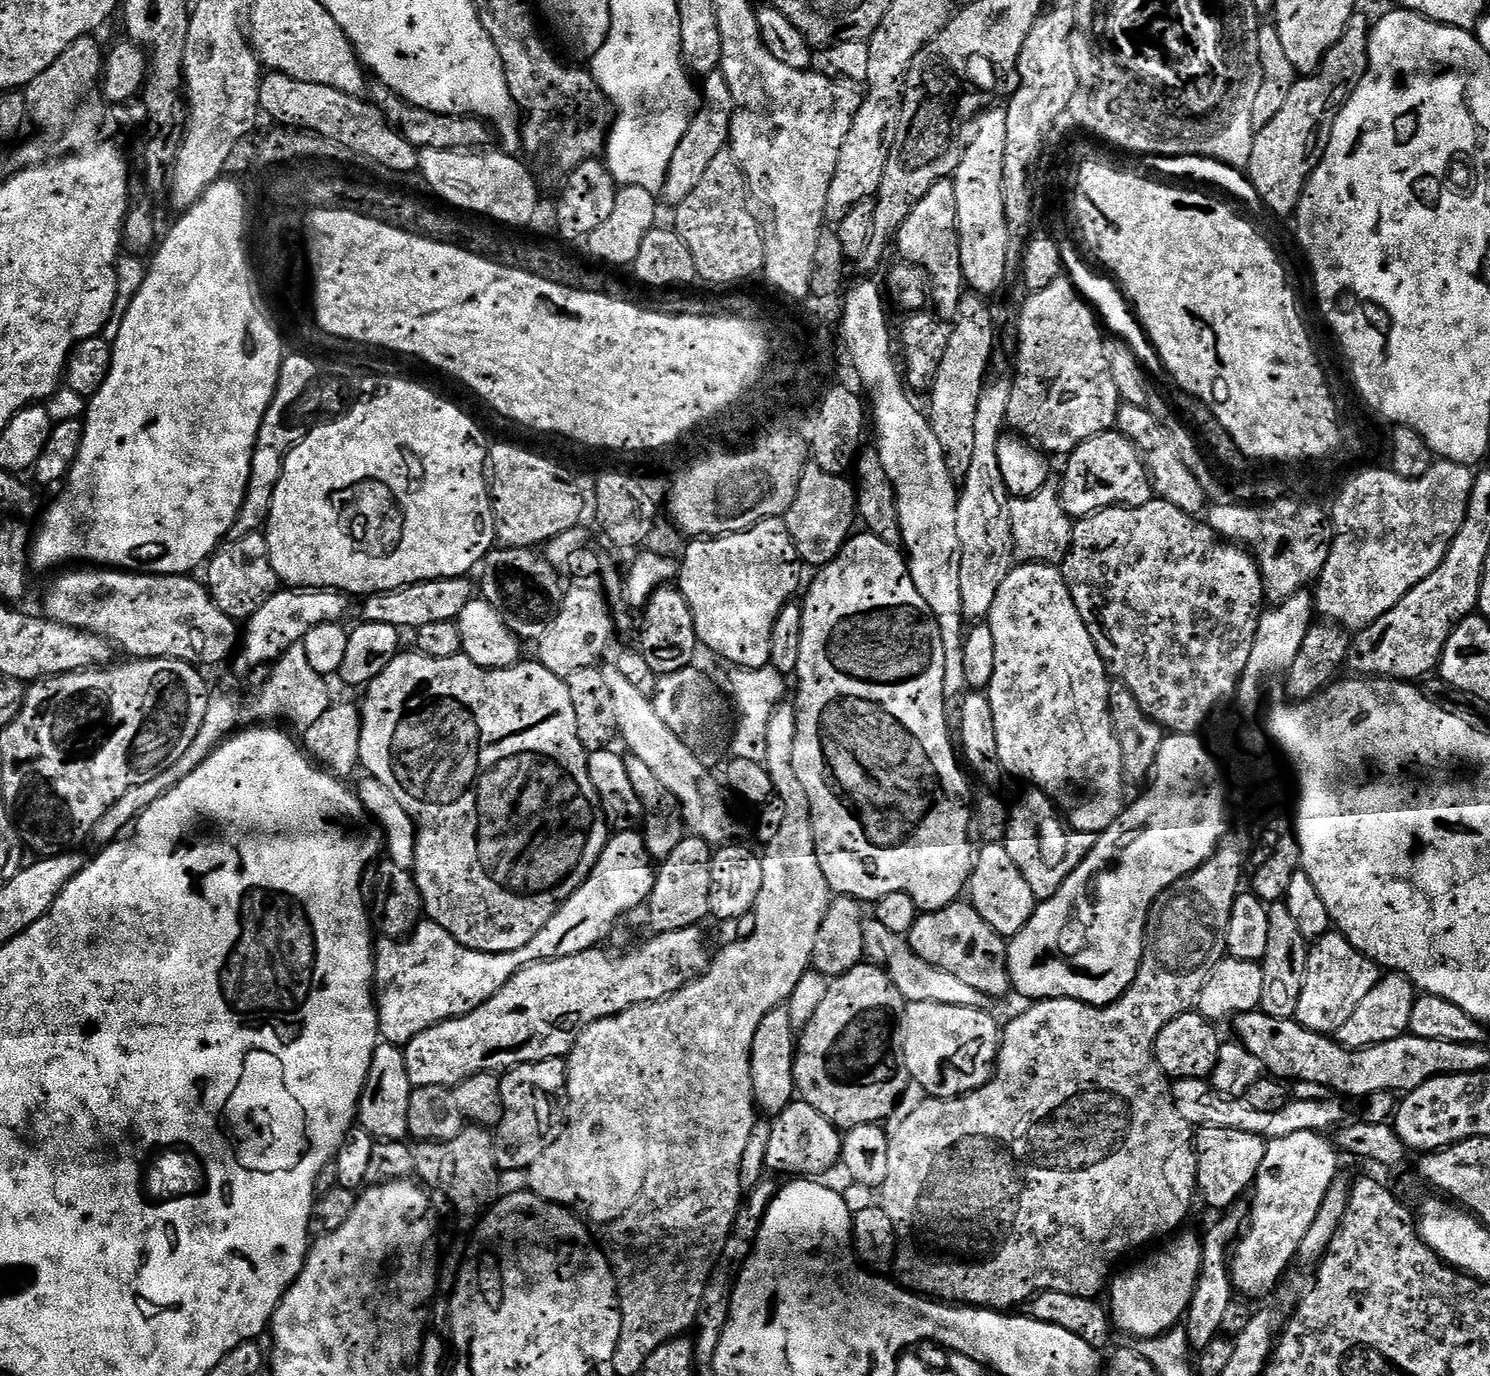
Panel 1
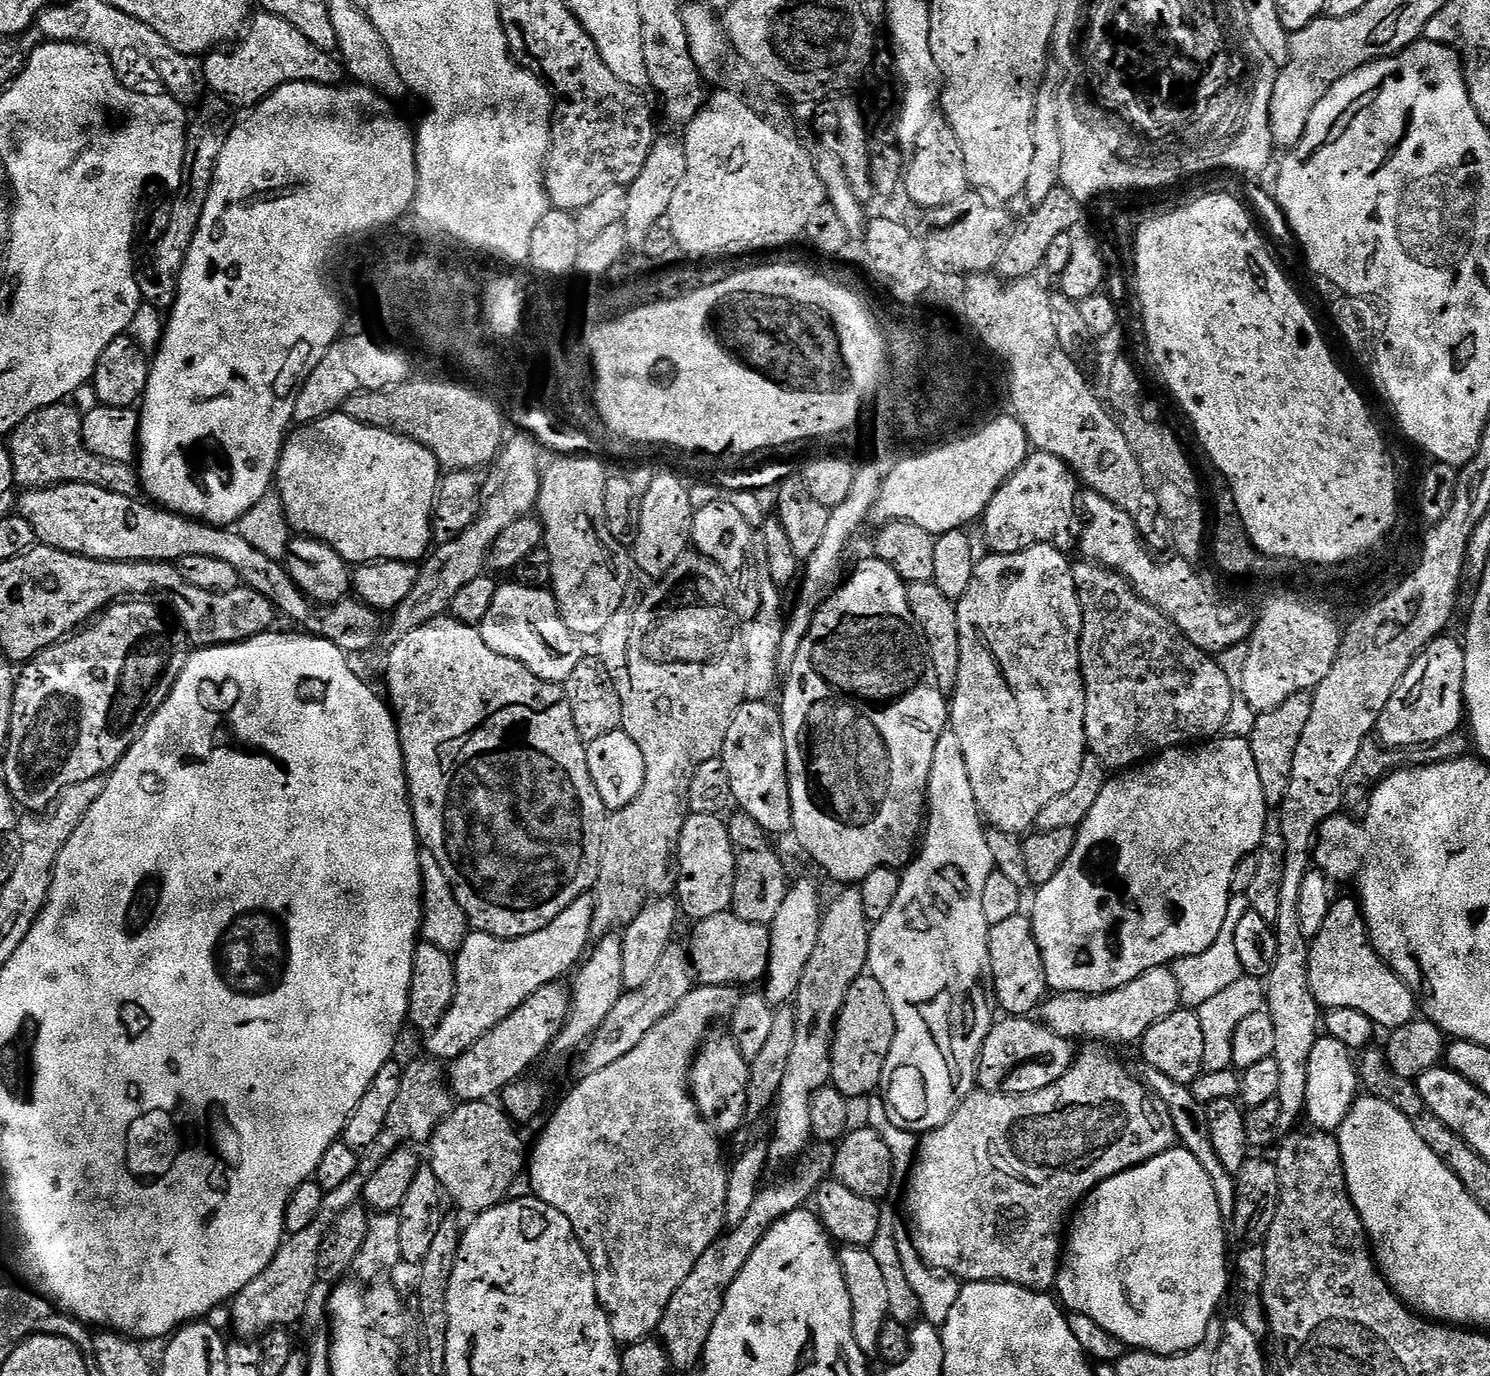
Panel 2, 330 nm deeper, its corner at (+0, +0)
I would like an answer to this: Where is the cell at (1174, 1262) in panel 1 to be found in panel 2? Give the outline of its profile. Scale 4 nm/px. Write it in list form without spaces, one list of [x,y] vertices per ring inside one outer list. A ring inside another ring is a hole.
[[[1173,1146],[1168,1151],[1150,1158],[1144,1164],[1134,1166],[1122,1174],[1114,1174],[1114,1178],[1106,1178],[1106,1182],[1099,1184],[1093,1192],[1084,1197],[1082,1206],[1075,1209],[1074,1219],[1070,1224],[1070,1235],[1067,1237],[1060,1269],[1056,1275],[1055,1295],[1069,1313],[1081,1312],[1094,1318],[1094,1322],[1098,1322],[1098,1326],[1102,1326],[1102,1330],[1110,1330],[1110,1334],[1117,1336],[1129,1349],[1144,1349],[1164,1356],[1189,1352],[1207,1341],[1208,1323],[1214,1318],[1215,1313],[1212,1311],[1219,1306],[1220,1299],[1223,1298],[1224,1291],[1228,1288],[1230,1256],[1228,1260],[1228,1244],[1224,1241],[1224,1224],[1226,1228],[1226,1217],[1220,1212],[1210,1174],[1202,1168],[1202,1162],[1198,1162],[1198,1158],[1194,1158],[1194,1154],[1190,1154],[1190,1150],[1186,1150],[1182,1146]],[[1184,1299],[1193,1300],[1194,1303],[1200,1304],[1200,1308],[1155,1308],[1152,1305],[1152,1300],[1161,1300],[1164,1304],[1172,1304],[1175,1300]]]

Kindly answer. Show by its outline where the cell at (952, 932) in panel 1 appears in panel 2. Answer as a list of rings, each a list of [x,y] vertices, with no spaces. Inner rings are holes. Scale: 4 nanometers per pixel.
[[[1021,914],[1006,918],[988,929],[988,953],[992,967],[992,986],[998,1008],[1008,1016],[1031,1017],[1043,1005],[1050,989],[1046,978],[1046,966],[1034,938],[1032,917]]]

